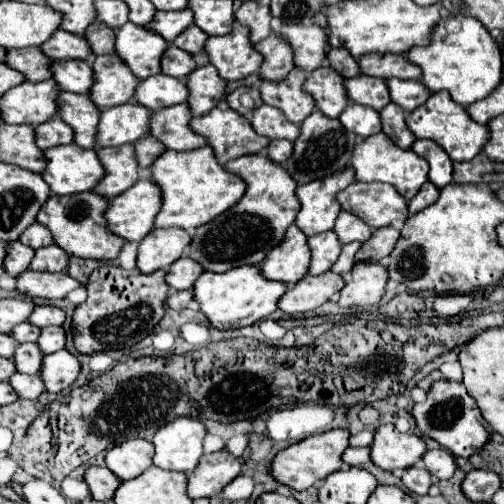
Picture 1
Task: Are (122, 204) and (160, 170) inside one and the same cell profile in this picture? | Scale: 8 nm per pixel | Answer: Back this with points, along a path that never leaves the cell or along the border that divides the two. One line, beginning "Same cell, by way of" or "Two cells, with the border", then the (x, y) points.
Two cells, with the border (148, 176), (161, 190), (161, 210), (155, 217), (154, 228)

